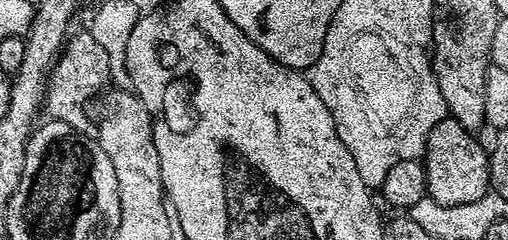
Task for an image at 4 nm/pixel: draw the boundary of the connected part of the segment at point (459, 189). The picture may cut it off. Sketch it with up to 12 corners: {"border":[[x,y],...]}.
{"border":[[451,117],[422,156],[427,198],[470,205],[489,194],[489,152]]}

